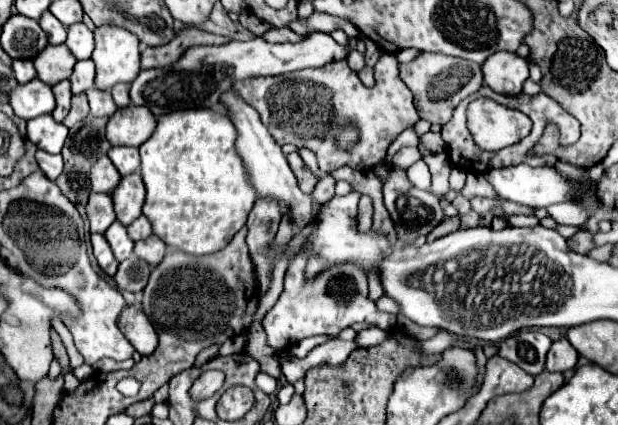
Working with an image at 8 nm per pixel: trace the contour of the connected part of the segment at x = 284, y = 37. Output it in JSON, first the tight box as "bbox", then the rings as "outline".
{"bbox":[263,27,303,43],"outline":[[[283,27],[283,29],[271,29],[263,37],[265,37],[265,41],[271,41],[271,43],[295,43],[295,41],[301,41],[303,39],[301,35],[295,35],[287,27]]]}

